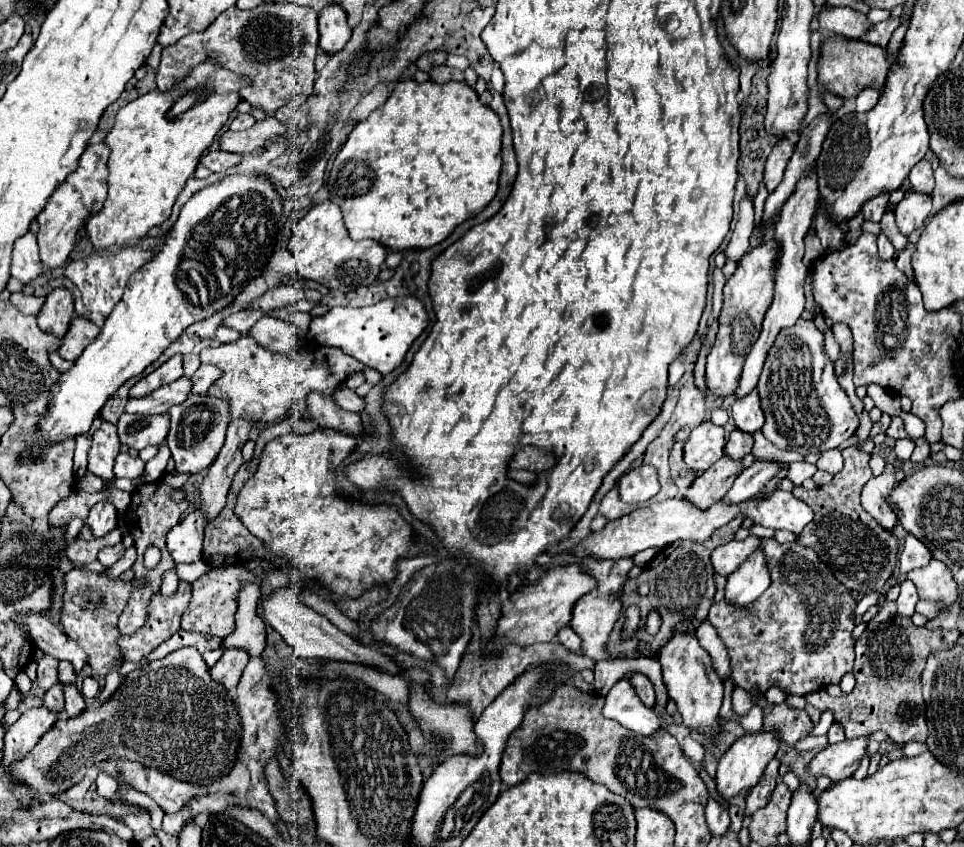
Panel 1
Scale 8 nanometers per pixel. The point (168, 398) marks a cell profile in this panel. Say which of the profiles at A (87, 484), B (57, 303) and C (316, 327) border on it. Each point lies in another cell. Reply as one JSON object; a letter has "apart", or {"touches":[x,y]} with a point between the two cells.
{"A":"apart","B":"apart","C":"apart"}

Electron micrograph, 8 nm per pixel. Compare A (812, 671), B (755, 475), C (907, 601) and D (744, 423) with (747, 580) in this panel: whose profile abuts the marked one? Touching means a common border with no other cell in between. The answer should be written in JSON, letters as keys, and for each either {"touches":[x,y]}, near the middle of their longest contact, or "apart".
{"A":{"touches":[762,593]},"B":"apart","C":"apart","D":"apart"}

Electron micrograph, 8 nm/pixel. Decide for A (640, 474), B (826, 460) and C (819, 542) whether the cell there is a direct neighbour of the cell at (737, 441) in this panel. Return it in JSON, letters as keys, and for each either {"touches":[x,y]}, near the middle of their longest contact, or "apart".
{"A":"apart","B":"apart","C":"apart"}

